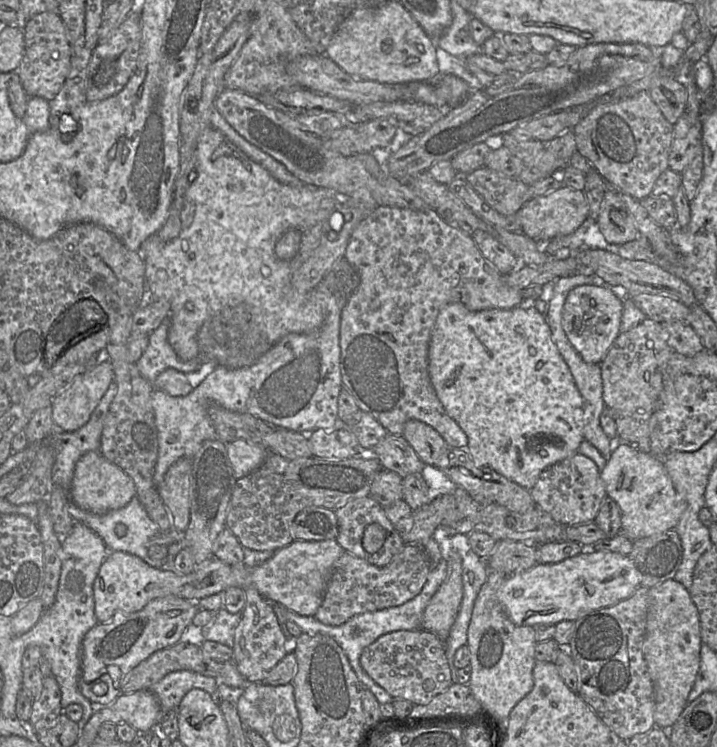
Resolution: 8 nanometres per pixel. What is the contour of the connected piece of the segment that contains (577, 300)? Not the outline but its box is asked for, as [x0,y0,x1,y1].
[562,282,624,364]

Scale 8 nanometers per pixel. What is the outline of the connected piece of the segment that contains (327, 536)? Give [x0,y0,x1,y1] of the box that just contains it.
[290,506,339,540]

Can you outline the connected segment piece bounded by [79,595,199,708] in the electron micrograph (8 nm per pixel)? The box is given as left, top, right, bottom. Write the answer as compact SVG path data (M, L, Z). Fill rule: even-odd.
M168 595L150 601L137 612L117 617L91 628L82 641L81 693L98 707L112 704L121 694L121 683L127 674L156 651L179 643L184 629L192 623L199 608L195 601ZM109 667L120 669L119 687L109 673Z

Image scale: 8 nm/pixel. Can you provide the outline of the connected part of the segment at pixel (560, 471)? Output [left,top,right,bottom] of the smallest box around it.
[530,451,607,526]

